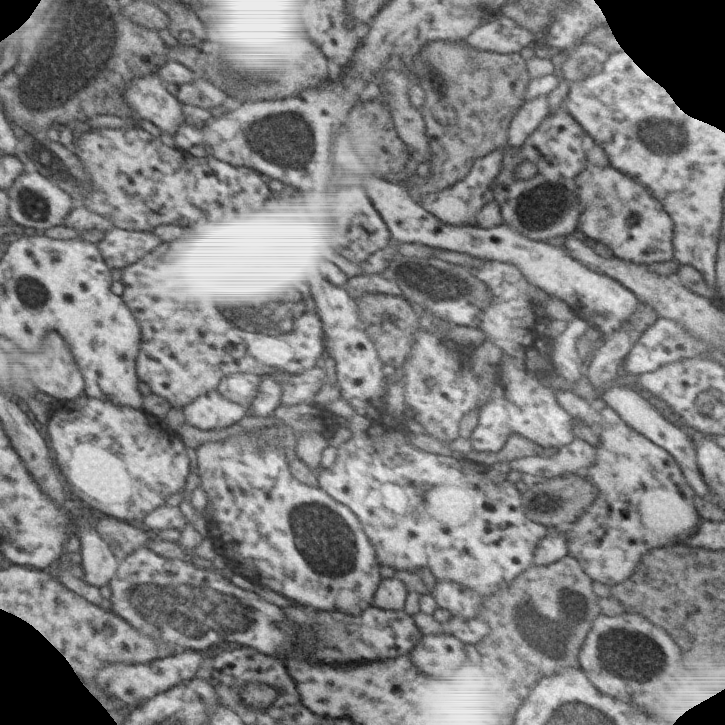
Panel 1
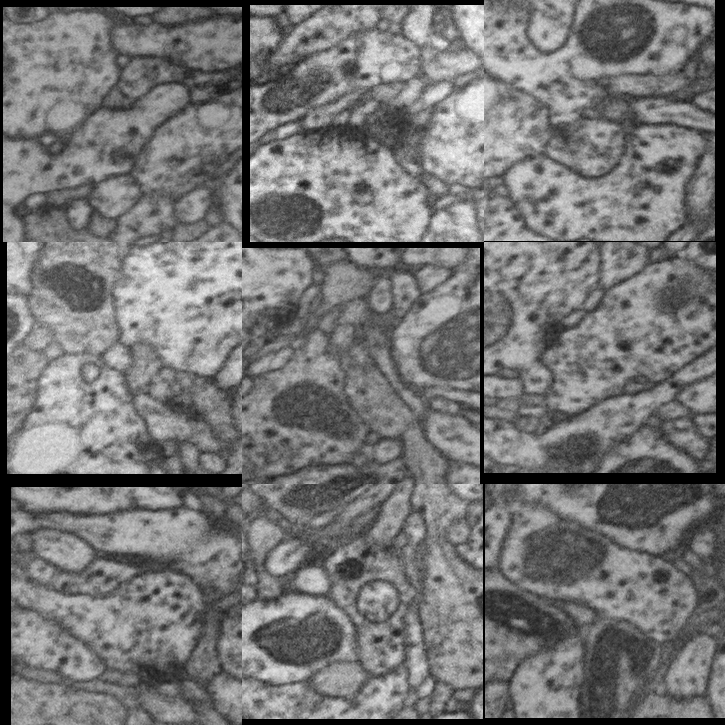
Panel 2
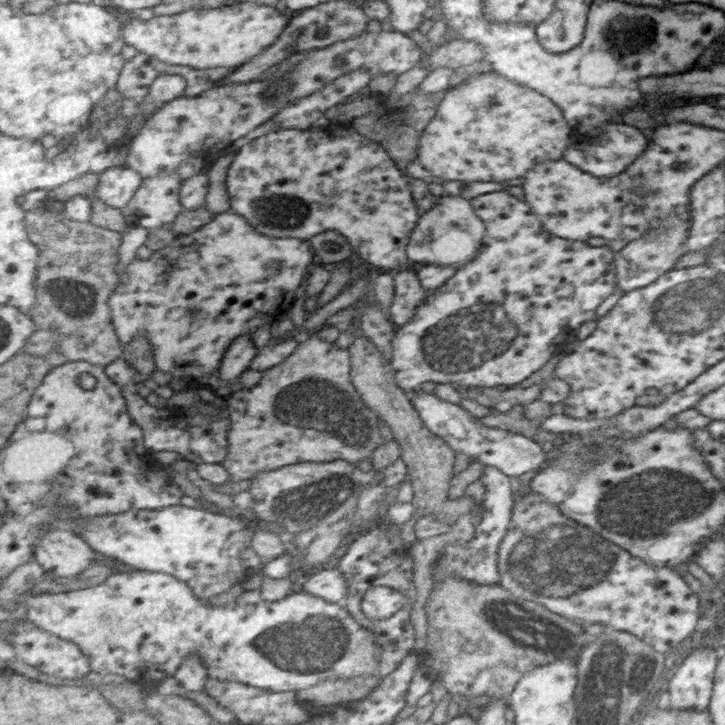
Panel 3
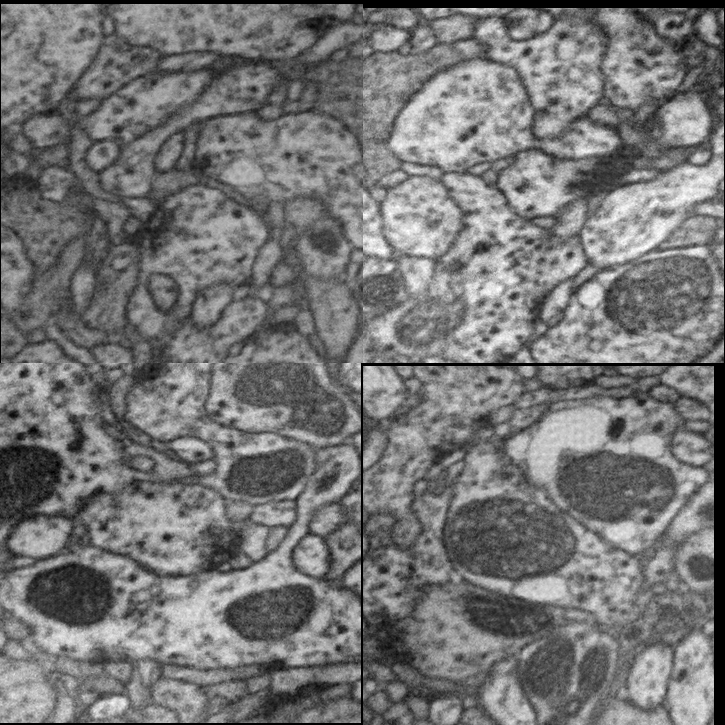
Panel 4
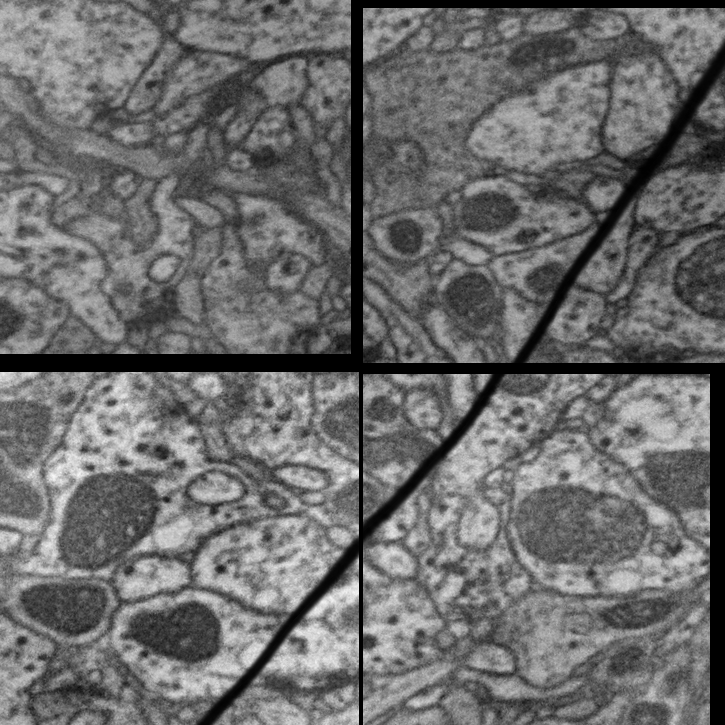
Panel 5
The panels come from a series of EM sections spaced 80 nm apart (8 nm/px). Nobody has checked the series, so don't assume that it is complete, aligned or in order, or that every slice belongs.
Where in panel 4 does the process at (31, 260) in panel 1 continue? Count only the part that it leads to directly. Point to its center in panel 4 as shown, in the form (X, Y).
(536, 185)

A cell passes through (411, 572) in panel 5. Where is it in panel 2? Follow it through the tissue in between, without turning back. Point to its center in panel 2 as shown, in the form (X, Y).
(315, 580)

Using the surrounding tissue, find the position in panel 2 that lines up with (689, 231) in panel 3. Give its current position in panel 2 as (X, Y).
(678, 229)

